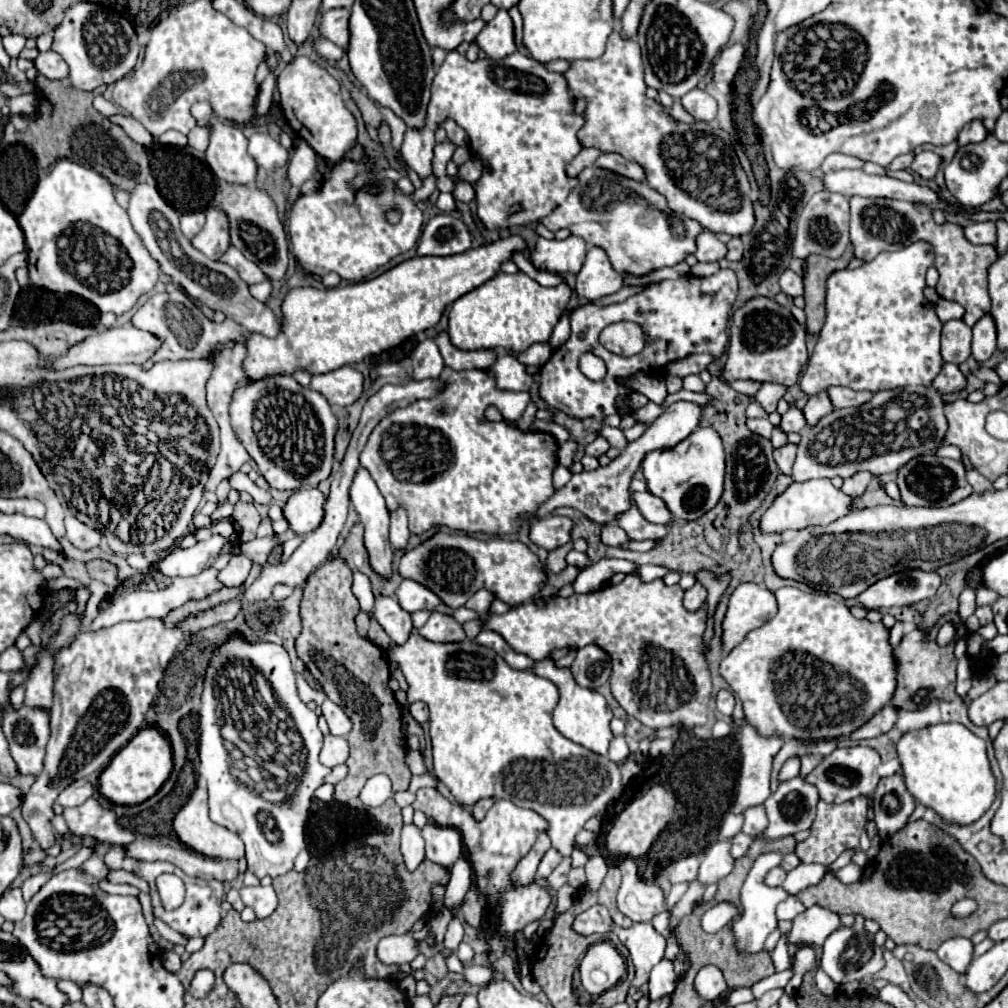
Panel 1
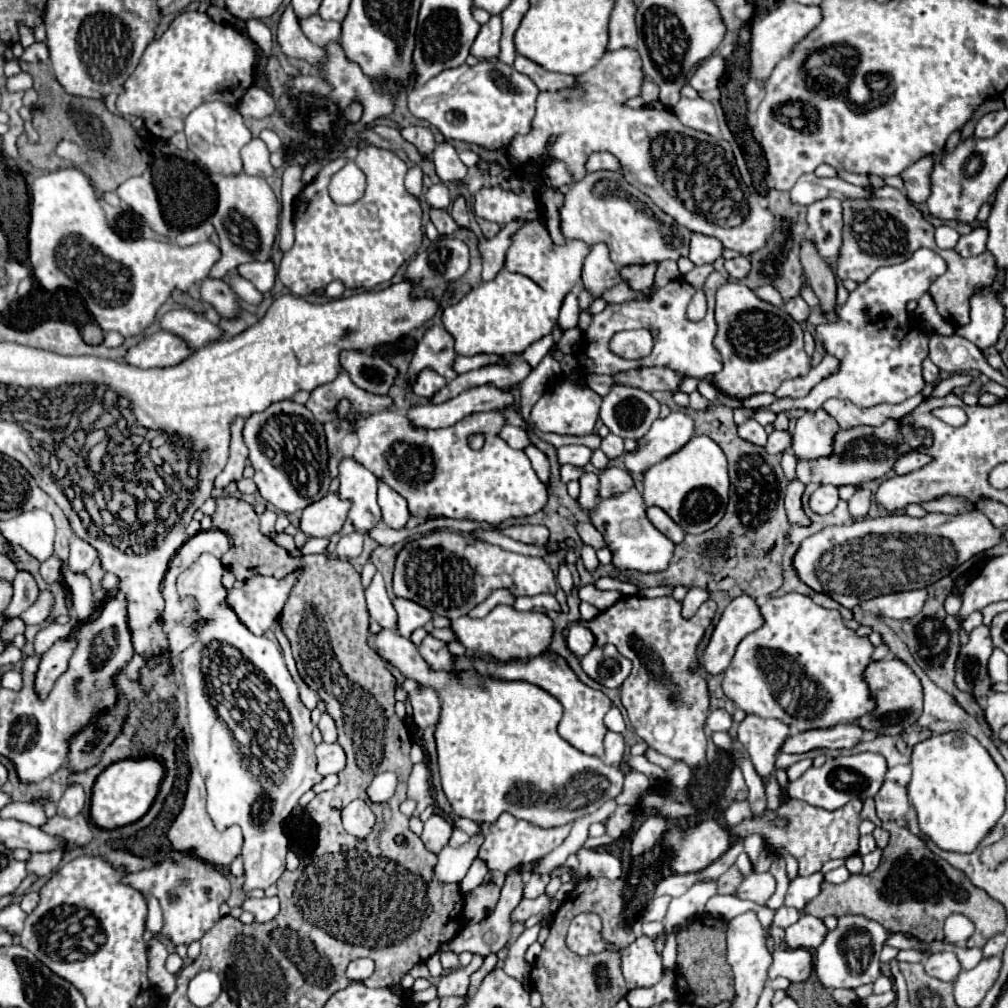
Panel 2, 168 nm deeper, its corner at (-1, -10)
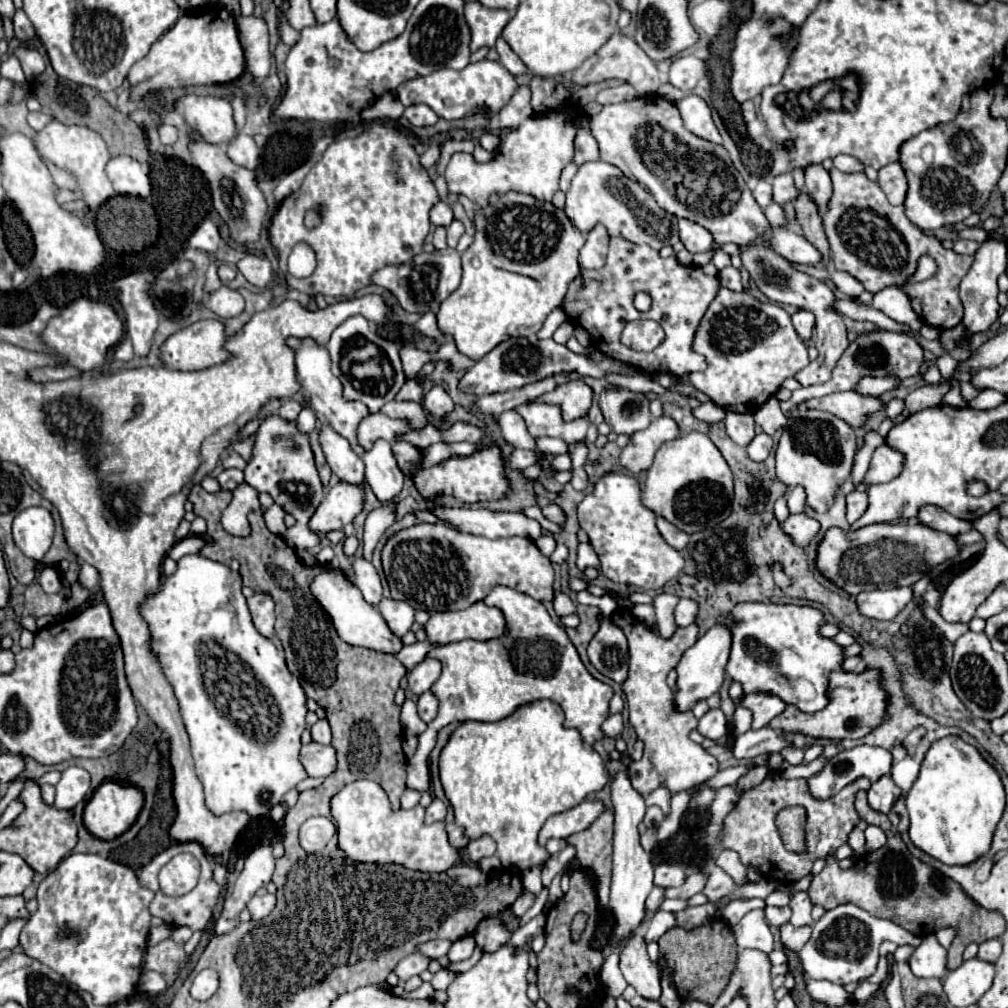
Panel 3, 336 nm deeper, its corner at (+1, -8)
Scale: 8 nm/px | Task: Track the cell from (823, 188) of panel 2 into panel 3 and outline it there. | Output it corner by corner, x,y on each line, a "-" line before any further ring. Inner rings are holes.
783,173
783,175
775,175
771,177
771,187
773,187
773,201
775,203
787,203
787,201
795,201
799,191
793,185
793,177
791,173

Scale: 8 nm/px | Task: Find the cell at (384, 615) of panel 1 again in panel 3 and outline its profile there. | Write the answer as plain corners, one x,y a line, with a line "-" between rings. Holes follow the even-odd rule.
357,557
353,559
353,569
355,569
353,583
361,589
365,601
371,605
377,605
381,601
381,581
375,567
365,557

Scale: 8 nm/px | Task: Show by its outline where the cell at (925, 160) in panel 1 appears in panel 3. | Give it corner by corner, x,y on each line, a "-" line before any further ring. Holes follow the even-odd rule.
889,163
887,167
881,167
877,183
891,205
903,205
907,193
907,177
899,163

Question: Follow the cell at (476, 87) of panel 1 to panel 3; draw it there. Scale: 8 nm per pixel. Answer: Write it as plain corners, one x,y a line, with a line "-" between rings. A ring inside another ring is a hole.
483,59
479,63
469,63
461,71
439,69
431,75
409,79
407,83
401,83
395,93
405,107
415,103
425,103
443,119
463,119
471,115
475,109
483,109
483,107
489,111
499,111
511,99
515,89
517,89
515,77
501,63

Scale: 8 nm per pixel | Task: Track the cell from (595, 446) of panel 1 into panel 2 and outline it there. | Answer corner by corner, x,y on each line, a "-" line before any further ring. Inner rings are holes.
567,445
567,447
559,447
559,463
571,463
577,467
585,467
591,459
593,451
585,445

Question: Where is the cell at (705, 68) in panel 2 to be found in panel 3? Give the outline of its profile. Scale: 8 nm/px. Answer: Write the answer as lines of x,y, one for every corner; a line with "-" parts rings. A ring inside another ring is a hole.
693,55
675,57
671,61
671,67
669,67
667,83
689,93
703,75
705,75
705,61
703,59
697,59

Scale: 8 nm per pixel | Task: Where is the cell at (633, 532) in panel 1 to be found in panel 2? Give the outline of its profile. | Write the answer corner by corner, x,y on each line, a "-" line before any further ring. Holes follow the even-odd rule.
633,487
621,497
599,499
597,507
589,511
589,521
603,533
607,547
613,553
613,565
619,569
635,569
643,573
657,573
667,569
673,555
673,541
669,541
645,515
645,503
641,493

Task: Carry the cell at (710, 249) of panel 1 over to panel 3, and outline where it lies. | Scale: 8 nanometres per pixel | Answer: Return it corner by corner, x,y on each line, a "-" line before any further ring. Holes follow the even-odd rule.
679,219
679,233
681,233
681,241
683,241
685,249
691,253
703,253
703,251
711,249
711,245
713,245
711,233
695,221

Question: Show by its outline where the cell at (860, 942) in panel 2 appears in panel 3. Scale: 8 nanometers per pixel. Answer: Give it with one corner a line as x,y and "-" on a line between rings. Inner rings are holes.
839,905
835,909
825,911
825,915
813,925
811,939
799,951
799,959
803,971
813,979
825,979
837,985
845,985
851,981
867,979
875,973
877,967
877,953
881,941
891,939
895,945
913,945
921,943
921,937
905,931
903,927
895,925
893,921
879,919
869,915
865,909
857,905

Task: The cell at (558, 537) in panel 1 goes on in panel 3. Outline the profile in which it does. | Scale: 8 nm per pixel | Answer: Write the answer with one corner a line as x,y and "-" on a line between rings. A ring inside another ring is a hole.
445,505
433,507
431,513
437,519
451,523
455,529
459,529
463,533
483,535
489,539
521,535
521,537
529,537
535,541
541,535
541,525
533,519
527,519
523,513
489,511
483,507
477,507
477,509
473,509
473,507
445,507

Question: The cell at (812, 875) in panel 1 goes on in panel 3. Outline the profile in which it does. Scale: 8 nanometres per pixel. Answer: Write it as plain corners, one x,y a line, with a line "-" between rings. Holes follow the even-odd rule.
805,891
795,893
791,903
789,903
789,907
793,909
793,917
791,917
793,925
813,925
813,919
811,919
811,901
809,901

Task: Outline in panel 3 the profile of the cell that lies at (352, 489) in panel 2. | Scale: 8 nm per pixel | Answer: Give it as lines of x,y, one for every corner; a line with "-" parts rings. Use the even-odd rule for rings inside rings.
321,421
319,425
319,445
323,449
323,455
331,467
331,471
347,483
361,485
365,479
365,467
361,457
351,449
347,439
343,439
337,431
331,429
327,421

